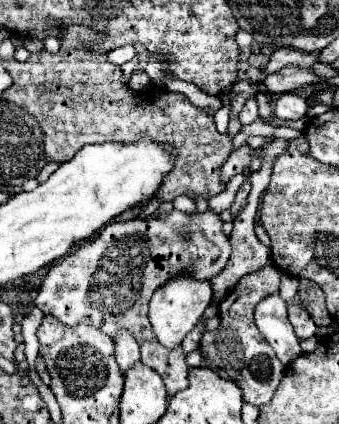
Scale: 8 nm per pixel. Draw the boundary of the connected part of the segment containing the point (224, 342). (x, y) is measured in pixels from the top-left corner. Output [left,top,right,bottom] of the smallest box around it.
[201,262,285,406]

